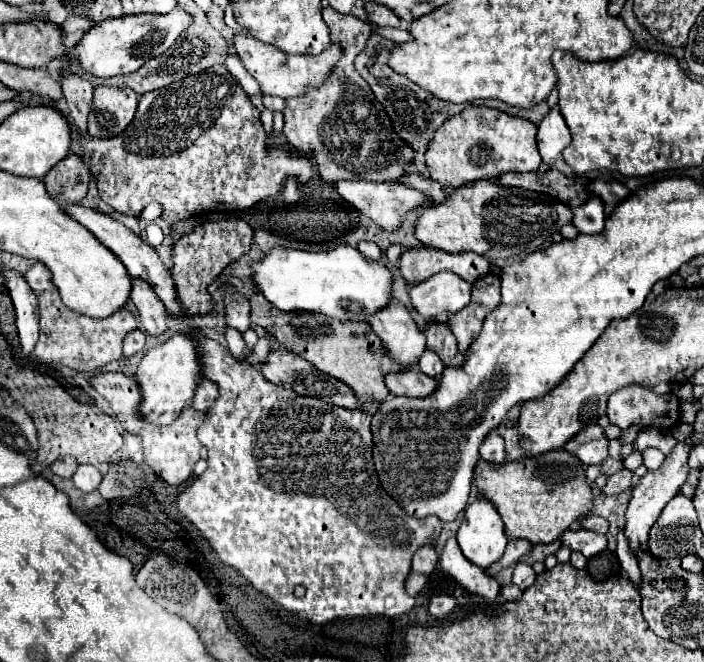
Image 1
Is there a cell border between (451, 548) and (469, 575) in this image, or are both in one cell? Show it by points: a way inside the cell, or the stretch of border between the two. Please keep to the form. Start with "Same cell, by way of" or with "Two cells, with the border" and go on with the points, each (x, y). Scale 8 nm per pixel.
Same cell, by way of (456, 562)

